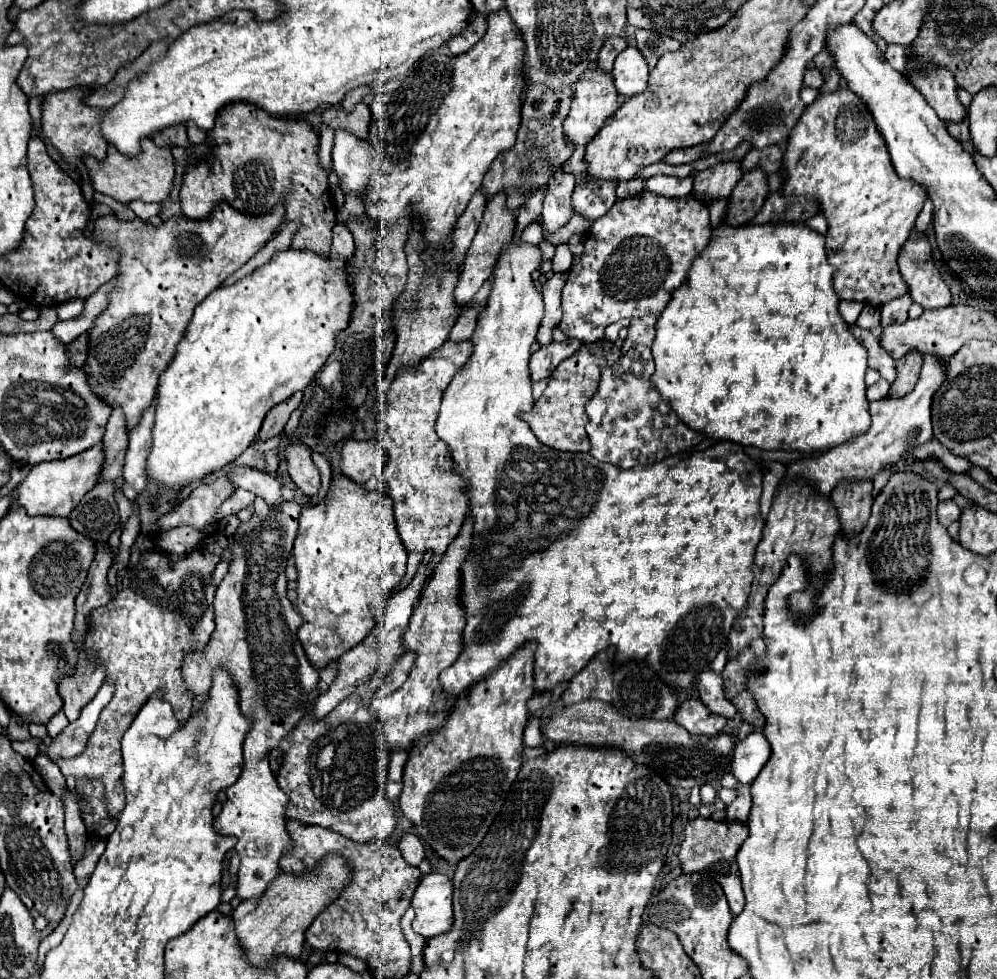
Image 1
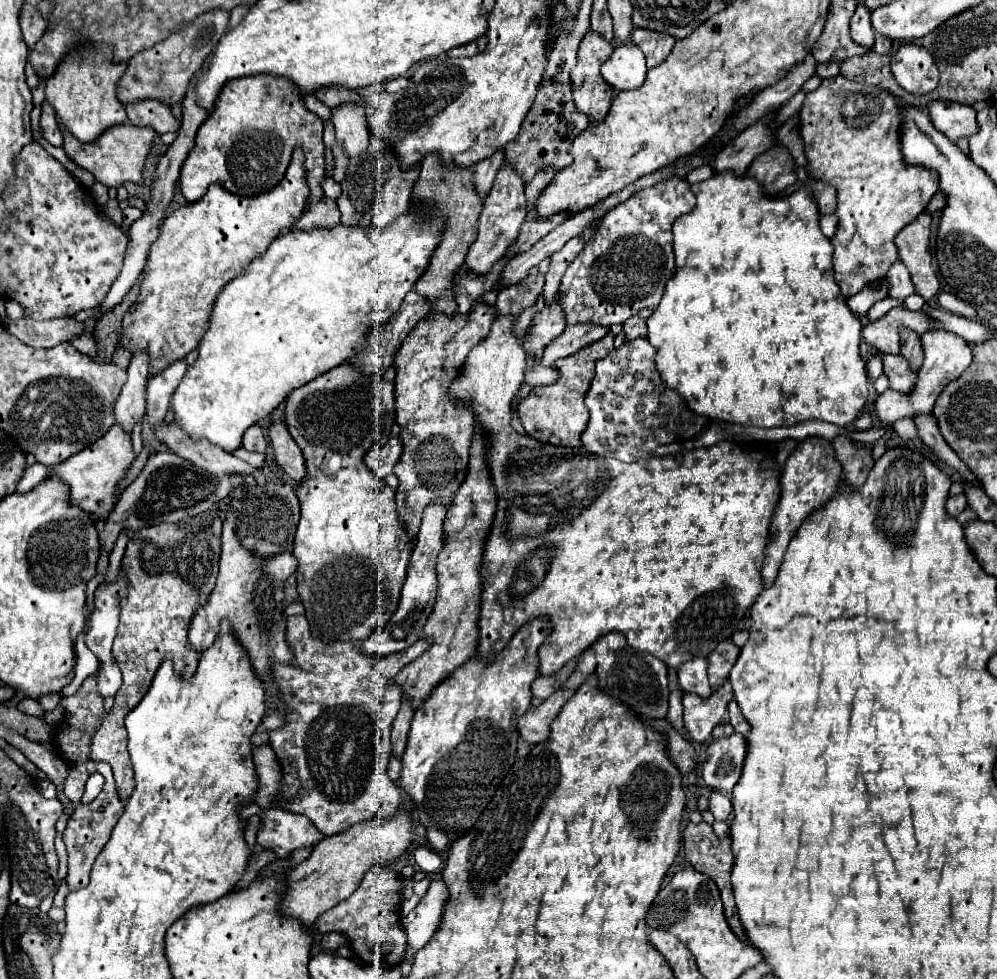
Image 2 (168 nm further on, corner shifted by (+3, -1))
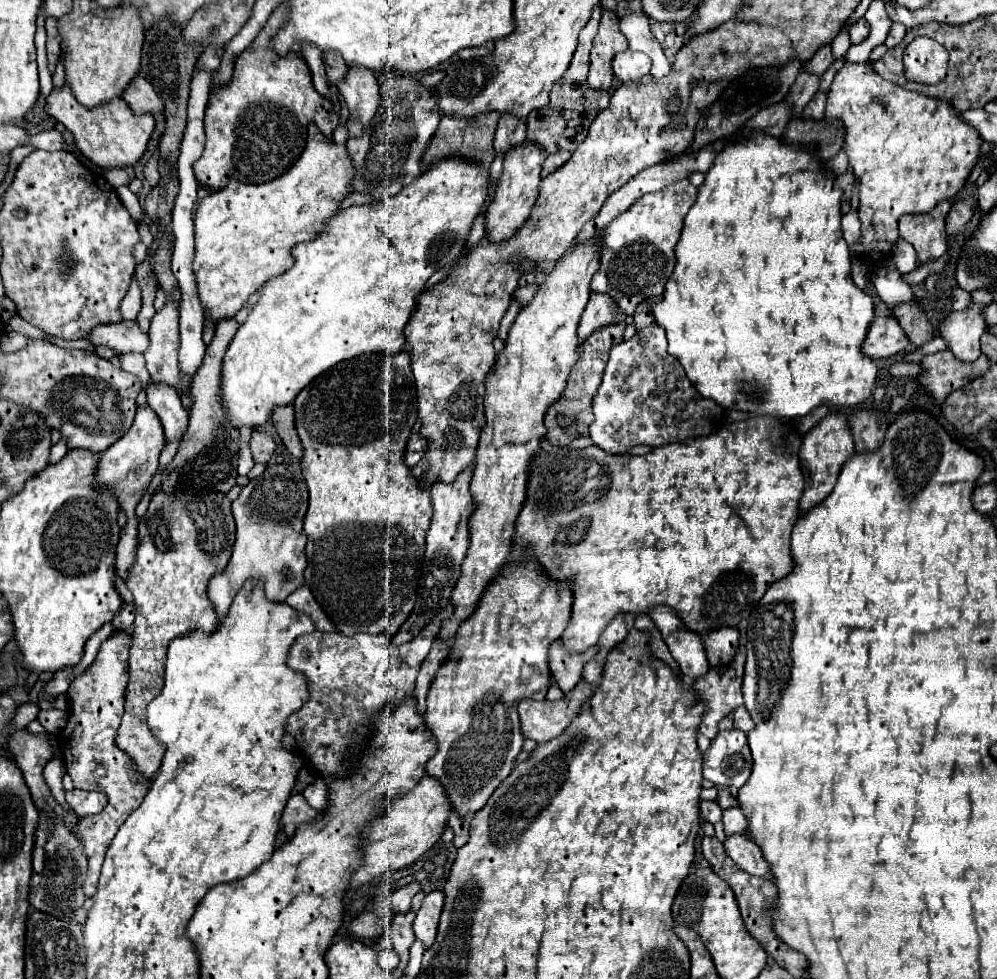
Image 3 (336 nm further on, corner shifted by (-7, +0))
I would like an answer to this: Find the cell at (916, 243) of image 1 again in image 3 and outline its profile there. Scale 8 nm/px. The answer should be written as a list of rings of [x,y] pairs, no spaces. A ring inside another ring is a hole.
[[[939,202],[927,214],[905,214],[899,218],[899,234],[913,244],[919,262],[939,258],[947,252],[945,216],[951,210],[951,202]]]

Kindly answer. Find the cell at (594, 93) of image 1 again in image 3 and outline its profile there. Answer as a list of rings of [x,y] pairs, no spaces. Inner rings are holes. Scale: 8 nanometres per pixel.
[[[603,10],[599,32],[593,38],[593,48],[591,48],[591,68],[587,76],[589,86],[611,90],[611,80],[613,80],[611,60],[617,52],[623,52],[627,48],[629,48],[627,38],[619,32],[619,16],[611,10]]]

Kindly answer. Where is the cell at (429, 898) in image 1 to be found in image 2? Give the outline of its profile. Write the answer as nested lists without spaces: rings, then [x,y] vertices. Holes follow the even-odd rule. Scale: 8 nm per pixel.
[[[431,879],[425,897],[407,917],[401,919],[409,937],[409,947],[413,951],[425,947],[429,939],[435,935],[435,931],[439,929],[445,913],[445,905],[449,901],[447,897],[449,897],[449,891],[445,883],[441,879]]]

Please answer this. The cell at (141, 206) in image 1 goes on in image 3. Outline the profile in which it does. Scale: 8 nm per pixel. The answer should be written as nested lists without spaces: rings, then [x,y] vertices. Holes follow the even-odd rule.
[[[119,168],[107,170],[104,176],[114,188],[118,188],[122,185],[128,185],[131,181],[129,175]]]

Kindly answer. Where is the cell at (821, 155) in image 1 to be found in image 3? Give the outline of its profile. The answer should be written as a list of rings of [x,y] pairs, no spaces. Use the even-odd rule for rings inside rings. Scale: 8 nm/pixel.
[[[847,62],[837,74],[829,90],[829,102],[825,120],[841,118],[845,122],[845,154],[855,176],[861,182],[861,244],[851,246],[851,252],[865,254],[871,264],[885,264],[891,258],[891,248],[897,244],[897,222],[903,214],[929,212],[939,200],[957,196],[975,166],[981,152],[979,132],[965,124],[959,112],[945,100],[929,98],[919,92],[907,92],[905,88],[881,78],[869,62]]]

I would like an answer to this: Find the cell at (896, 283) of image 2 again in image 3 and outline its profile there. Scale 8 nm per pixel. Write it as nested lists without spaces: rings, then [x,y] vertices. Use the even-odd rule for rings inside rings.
[[[899,238],[897,244],[893,246],[893,260],[903,274],[913,272],[917,268],[917,254],[915,254],[913,246],[909,242],[905,242],[903,238]]]

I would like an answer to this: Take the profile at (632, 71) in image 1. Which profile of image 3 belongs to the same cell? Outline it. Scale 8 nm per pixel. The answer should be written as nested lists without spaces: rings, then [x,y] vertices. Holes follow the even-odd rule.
[[[625,50],[613,58],[613,72],[621,82],[637,82],[651,70],[651,60],[643,52]]]

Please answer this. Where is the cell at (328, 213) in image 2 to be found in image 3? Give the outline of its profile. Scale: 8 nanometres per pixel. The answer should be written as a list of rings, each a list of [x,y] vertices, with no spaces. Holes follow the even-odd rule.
[[[353,192],[349,198],[343,200],[341,208],[349,208],[349,206],[355,206],[355,204],[369,204],[373,198],[369,194],[363,194],[363,192]]]

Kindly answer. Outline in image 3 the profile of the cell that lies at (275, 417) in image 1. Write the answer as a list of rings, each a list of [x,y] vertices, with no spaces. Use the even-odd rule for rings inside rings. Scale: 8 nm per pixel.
[[[259,430],[253,432],[249,444],[251,444],[253,460],[259,462],[259,464],[267,464],[269,458],[273,456],[273,452],[275,452],[275,442],[273,442],[273,438],[271,438],[269,434],[265,434],[265,432],[259,432]]]

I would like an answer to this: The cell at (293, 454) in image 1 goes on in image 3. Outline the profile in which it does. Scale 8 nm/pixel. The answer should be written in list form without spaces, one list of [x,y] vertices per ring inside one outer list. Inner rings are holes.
[[[275,406],[273,408],[273,426],[279,434],[279,438],[283,440],[283,444],[287,446],[287,450],[295,456],[301,458],[303,448],[295,430],[295,420],[293,420],[293,406]]]

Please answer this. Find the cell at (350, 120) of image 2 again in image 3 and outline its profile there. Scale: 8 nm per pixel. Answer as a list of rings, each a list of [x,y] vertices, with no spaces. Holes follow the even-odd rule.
[[[347,66],[347,74],[337,84],[337,88],[355,118],[359,118],[363,126],[367,126],[375,116],[375,110],[381,100],[375,72],[363,66]]]

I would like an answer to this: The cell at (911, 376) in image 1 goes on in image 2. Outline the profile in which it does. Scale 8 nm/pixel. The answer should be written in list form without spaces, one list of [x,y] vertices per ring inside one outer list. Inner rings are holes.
[[[903,329],[901,331],[901,339],[903,339],[903,347],[901,347],[901,355],[909,361],[911,371],[919,371],[921,363],[923,363],[923,349],[921,349],[921,337],[915,335],[913,331]]]

